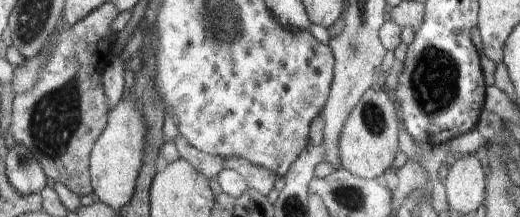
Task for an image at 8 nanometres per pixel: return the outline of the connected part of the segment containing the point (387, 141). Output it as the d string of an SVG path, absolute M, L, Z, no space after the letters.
M375 86L366 90L346 122L342 126L338 138L338 156L340 167L348 170L353 175L363 179L381 178L384 172L392 166L398 154L398 119L397 110L386 91Z

